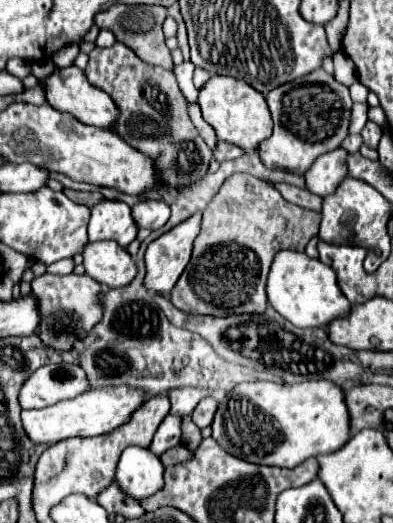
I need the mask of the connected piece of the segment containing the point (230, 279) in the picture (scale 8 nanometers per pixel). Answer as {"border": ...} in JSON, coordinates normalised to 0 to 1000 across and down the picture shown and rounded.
{"border":[[[631,331],[585,335],[545,380],[519,400],[519,430],[509,453],[494,461],[494,484],[458,526],[453,541],[433,556],[433,576],[448,591],[483,602],[539,602],[539,606],[580,606],[580,602],[621,602],[656,598],[667,602],[677,576],[677,530],[692,507],[697,488],[712,476],[753,476],[774,480],[779,465],[809,449],[819,411],[809,403],[789,403],[733,388],[687,350],[636,338]]]}

